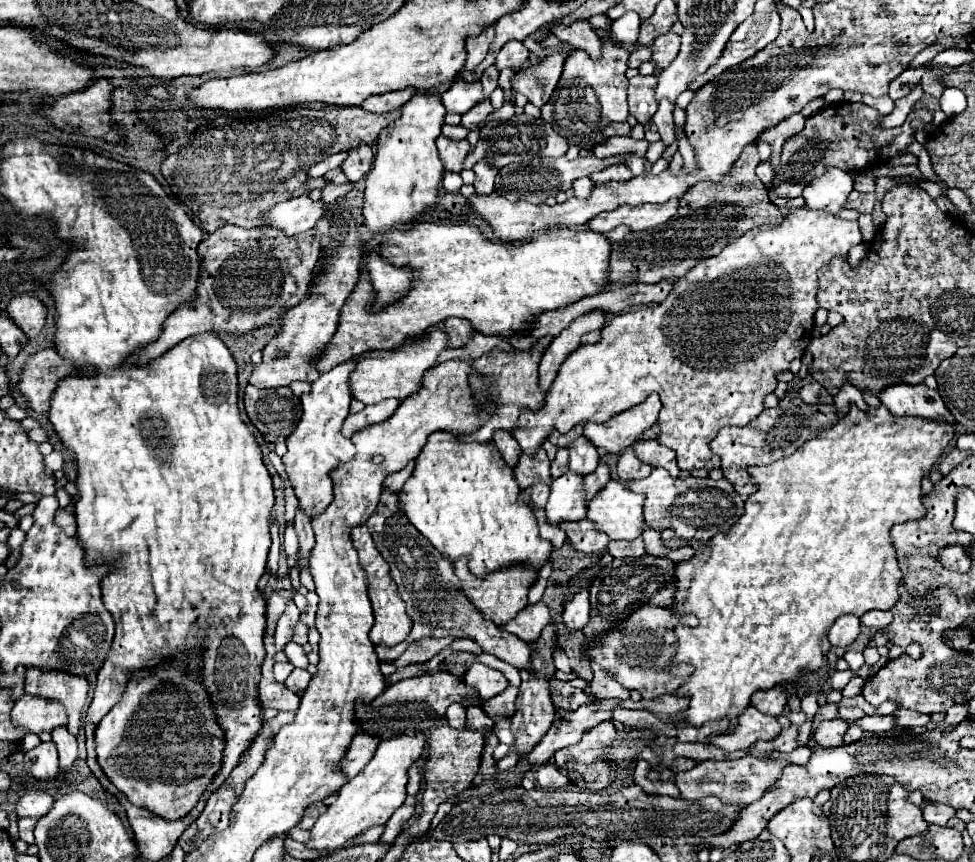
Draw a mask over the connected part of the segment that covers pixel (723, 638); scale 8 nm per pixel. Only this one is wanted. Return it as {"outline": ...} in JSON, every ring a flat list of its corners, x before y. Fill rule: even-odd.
{"outline":[[851,405,851,411,841,417,833,427,821,431,819,437,805,441,795,453,789,457,783,457,771,465,765,467,749,467,749,475,757,481,757,493,753,493,747,503,745,503,745,515,733,525,733,529,727,535,717,535,707,543,707,549,695,553,693,559,677,563,677,581,679,581,679,591,677,591,677,601,671,607,675,613,693,613,699,619,699,627,677,627,677,645,675,645,675,657,673,661,685,661,695,667,695,673,687,679,687,683,677,689,677,695,689,695,689,709,681,711,677,715,679,721,689,721,691,725,699,727,705,721,711,719,721,719,729,717,731,721,737,721,737,715,741,715,751,701,751,695,755,691,767,691,773,685,781,683,787,691,787,695,797,695,805,697,807,693,815,691,819,683,827,677,829,665,825,651,829,651,829,641,827,633,833,621,841,615,857,615,861,617,863,613,871,609,893,609,899,591,897,587,903,583,903,573,897,565,897,555,895,547,891,541,891,527,897,523,905,523,907,519,921,519,925,515,925,507,921,503,923,493,921,493,921,481,925,475,929,475,931,467,937,463,937,459,943,455,951,439,955,437,955,425,949,425,945,419,921,419,921,417,895,417,885,405,881,407,869,407,867,411,857,409]]}

